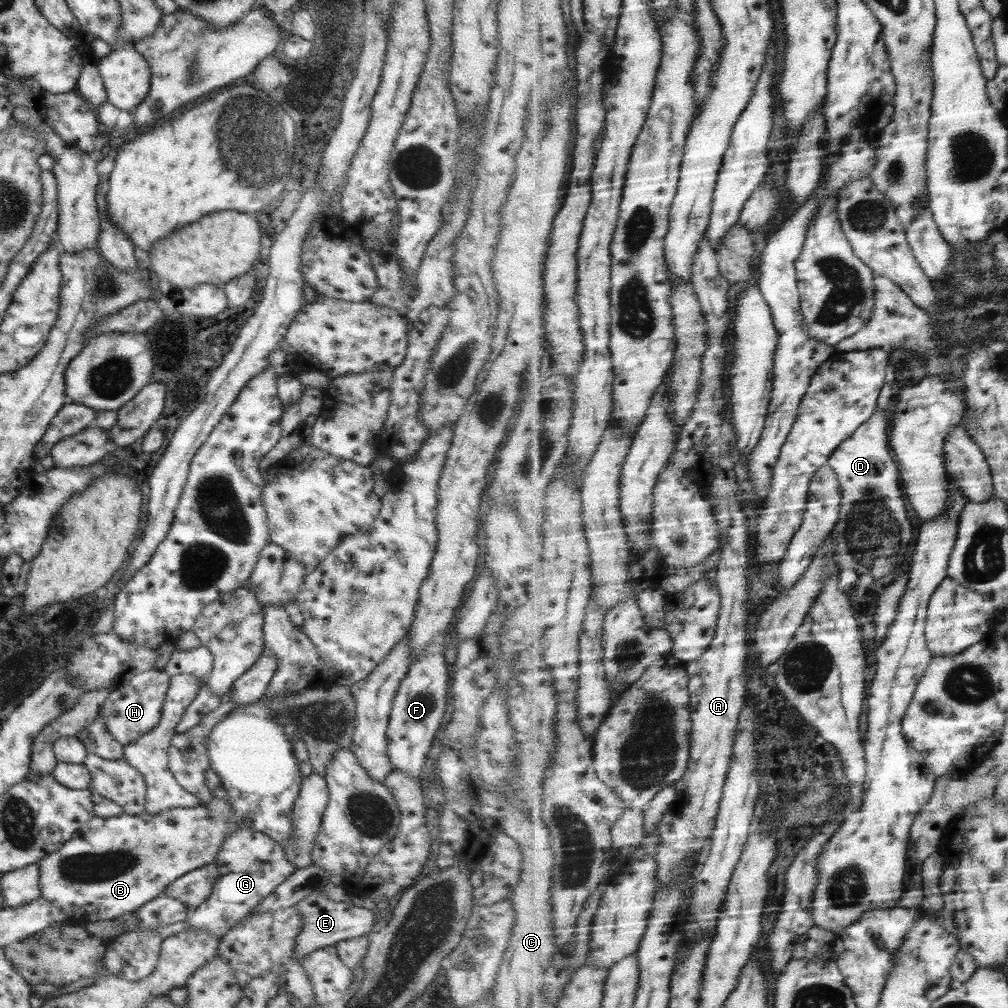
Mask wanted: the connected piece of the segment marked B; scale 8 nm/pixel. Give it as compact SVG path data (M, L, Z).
M206 805L188 808L168 808L158 814L144 812L130 815L122 812L113 817L92 817L56 852L51 852L38 861L41 896L58 906L66 916L82 923L96 920L112 920L127 913L134 913L150 900L161 896L166 887L180 876L215 863L224 844L224 838L236 828L251 828L246 821L232 810L230 815L210 813Z

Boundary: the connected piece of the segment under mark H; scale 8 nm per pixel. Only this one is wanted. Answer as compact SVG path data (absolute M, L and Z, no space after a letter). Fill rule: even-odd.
M155 668L128 675L122 680L114 691L109 692L108 698L99 711L99 714L104 717L102 721L106 723L110 736L126 745L138 740L140 736L144 736L144 733L148 734L162 718L162 704L170 682L171 677L164 670Z

